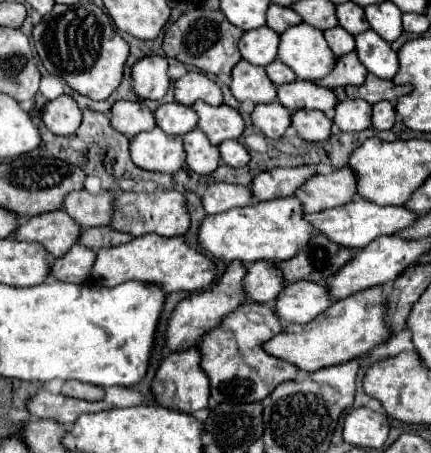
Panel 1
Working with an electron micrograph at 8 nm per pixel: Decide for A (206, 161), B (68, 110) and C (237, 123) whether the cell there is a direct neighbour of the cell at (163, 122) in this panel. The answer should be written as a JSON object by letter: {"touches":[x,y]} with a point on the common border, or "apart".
{"A":{"touches":[190,131]},"B":"apart","C":{"touches":[197,115]}}

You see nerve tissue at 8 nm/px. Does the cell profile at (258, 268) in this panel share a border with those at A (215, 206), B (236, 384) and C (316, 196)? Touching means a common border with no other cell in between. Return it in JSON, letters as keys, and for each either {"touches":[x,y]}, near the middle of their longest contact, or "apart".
{"A":"apart","B":{"touches":[259,303]},"C":"apart"}

